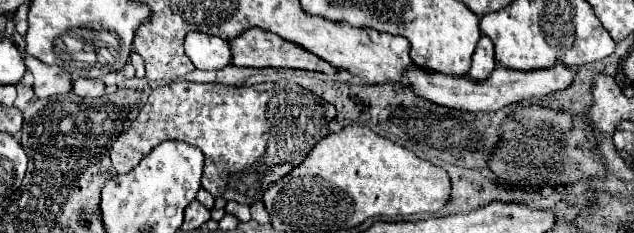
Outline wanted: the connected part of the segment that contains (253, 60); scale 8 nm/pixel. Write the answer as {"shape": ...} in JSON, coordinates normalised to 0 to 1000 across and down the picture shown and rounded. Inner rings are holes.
{"shape":[[[394,116],[394,124],[382,133],[375,159],[369,159],[360,185],[363,185],[363,219],[366,219],[366,270],[375,288],[461,288],[461,296],[508,305],[517,322],[530,313],[530,296],[524,296],[524,279],[517,279],[511,253],[495,245],[492,227],[476,210],[473,193],[464,193],[464,185],[445,167],[442,150],[407,124],[407,116]]]}

